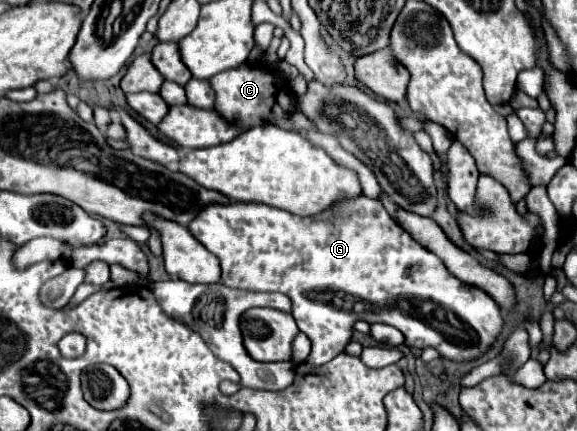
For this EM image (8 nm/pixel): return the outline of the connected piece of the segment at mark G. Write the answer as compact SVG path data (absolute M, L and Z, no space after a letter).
M365 195L357 197L357 201L343 201L341 205L335 205L329 213L321 215L319 219L317 217L299 217L299 215L293 215L289 211L279 211L279 209L263 205L263 203L243 203L243 201L211 203L205 209L201 209L197 213L197 217L187 227L193 233L193 237L197 241L201 241L219 259L219 263L221 263L221 283L223 285L227 285L231 289L247 289L247 291L279 291L279 293L285 293L291 299L291 315L295 317L297 327L309 337L309 341L313 345L311 355L307 357L307 363L311 363L311 365L323 365L323 363L331 361L335 355L339 355L345 349L345 337L351 337L353 325L357 321L393 325L405 335L405 345L407 347L417 347L417 349L435 347L441 353L441 357L453 359L453 361L471 361L471 359L477 359L479 355L483 355L487 351L487 347L495 341L495 337L501 333L501 327L503 327L501 309L497 307L497 303L485 291L481 291L475 285L467 285L467 283L459 281L455 275L451 275L447 271L445 263L435 253L427 251L417 241L413 241L413 237L389 217L389 213L381 205L381 201L367 199Z

